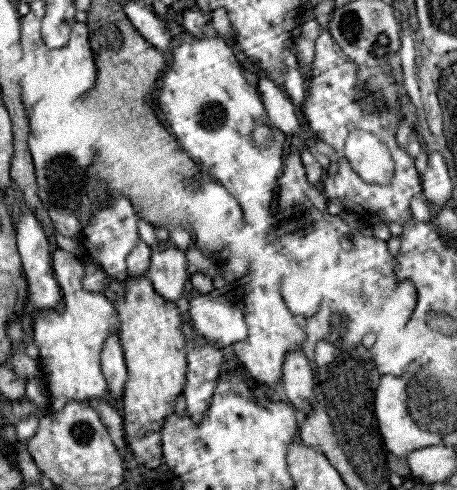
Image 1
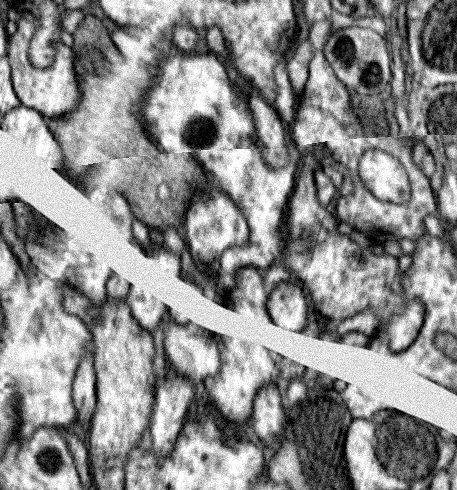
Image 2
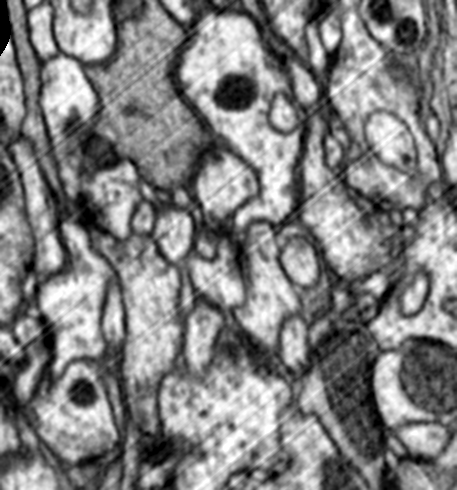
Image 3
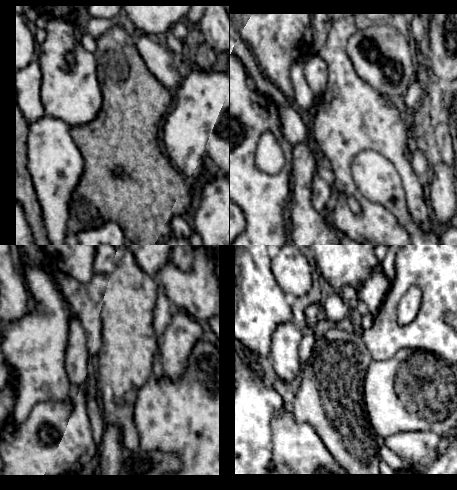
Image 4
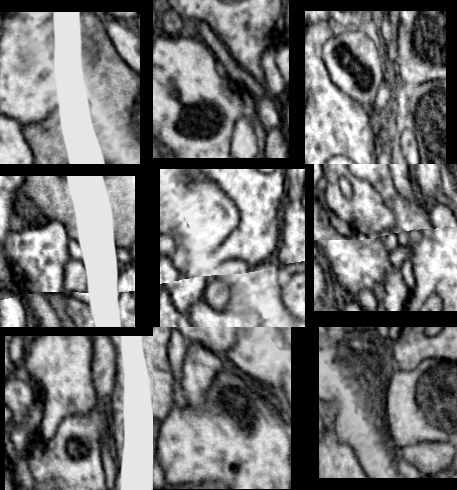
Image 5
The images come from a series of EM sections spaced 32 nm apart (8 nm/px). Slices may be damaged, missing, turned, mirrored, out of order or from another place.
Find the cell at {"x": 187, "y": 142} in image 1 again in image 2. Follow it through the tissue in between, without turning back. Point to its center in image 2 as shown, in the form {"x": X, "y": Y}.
{"x": 198, "y": 121}

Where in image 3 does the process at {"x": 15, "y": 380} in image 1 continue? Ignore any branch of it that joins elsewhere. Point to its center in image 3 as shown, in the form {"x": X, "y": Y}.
{"x": 10, "y": 350}

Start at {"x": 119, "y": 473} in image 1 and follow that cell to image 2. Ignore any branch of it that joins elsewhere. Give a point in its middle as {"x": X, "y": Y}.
{"x": 41, "y": 477}

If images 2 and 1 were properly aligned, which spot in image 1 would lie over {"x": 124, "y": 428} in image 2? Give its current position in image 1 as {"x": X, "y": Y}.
{"x": 157, "y": 392}

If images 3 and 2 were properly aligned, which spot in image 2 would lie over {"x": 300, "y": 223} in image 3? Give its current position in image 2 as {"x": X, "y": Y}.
{"x": 287, "y": 266}

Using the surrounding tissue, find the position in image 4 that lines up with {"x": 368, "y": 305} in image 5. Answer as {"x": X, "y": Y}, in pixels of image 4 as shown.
{"x": 349, "y": 298}

